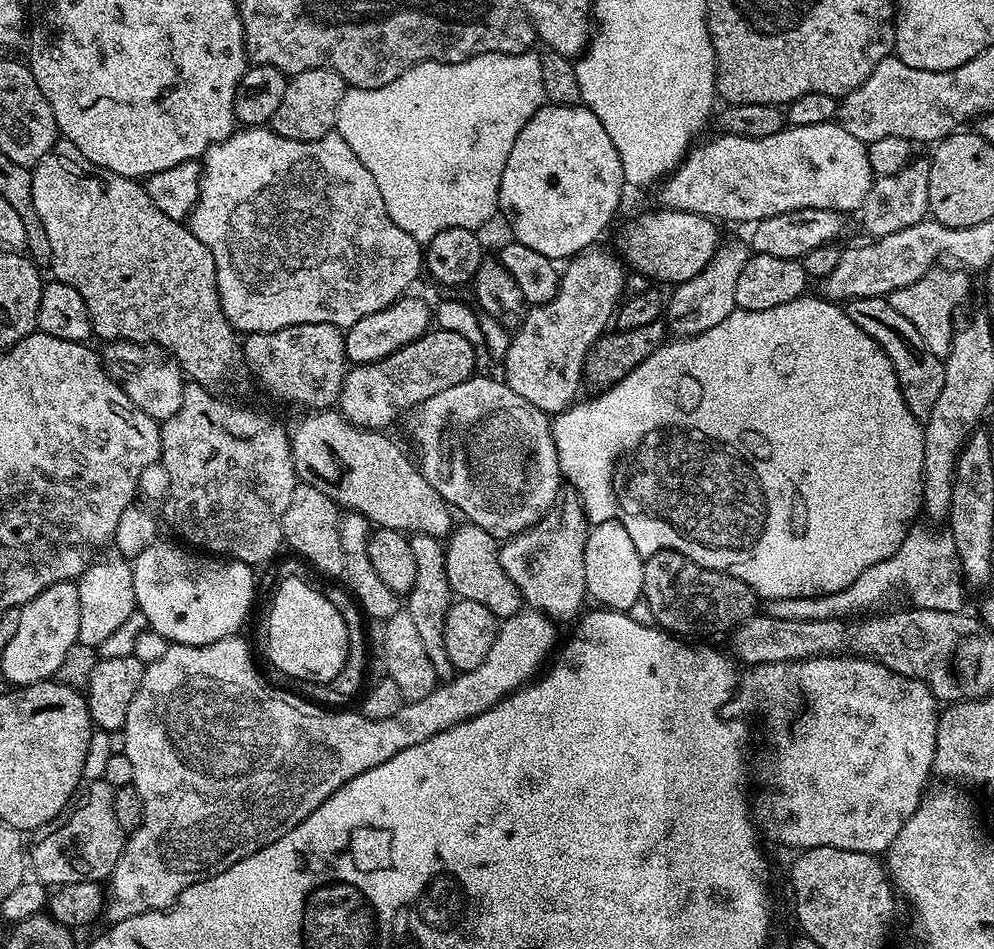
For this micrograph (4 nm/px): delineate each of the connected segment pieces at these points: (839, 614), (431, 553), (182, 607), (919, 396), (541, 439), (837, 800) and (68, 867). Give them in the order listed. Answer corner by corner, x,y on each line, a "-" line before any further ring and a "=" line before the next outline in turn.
913,525
898,551
864,570
850,586
834,594
767,600
762,610
765,615
792,622
839,620
882,601
890,589
902,587
917,608
952,613
965,607
966,581
951,532
944,528
932,531
926,526
=
421,532
415,533
409,539
409,544
410,551
414,554
414,586
406,594
406,611
410,614
410,618
414,618
414,627
418,629
426,655
434,665
437,681
451,680
456,671
444,646
444,619
448,613
448,605
454,599
454,593
446,578
445,545
441,537
=
157,538
150,546
146,546
146,550
142,550
142,554
138,554
131,561
136,607
148,619
148,628
166,638
169,644
186,646
206,646
210,642
237,635
248,616
248,611
252,608
252,599
256,596
253,565
244,564
241,560
197,554
179,543
176,544
171,544
164,538
=
882,296
874,298
854,298
843,305
844,312
858,326
858,330
866,330
878,346
890,358
890,366
894,366
894,374
898,378
898,386
906,406
910,406
910,414
921,422
930,418
934,406
938,403
938,397
942,394
942,382
944,381
944,362
941,357
930,354
930,346
922,342
922,334
914,330
914,325
903,315
894,310
894,306
888,304
=
473,374
466,382
462,382
458,386
450,386
450,390
442,390
442,394
434,394
434,398
426,398
411,409
406,418
408,418
408,432
412,435
413,442
420,447
418,467
420,473
426,478
426,482
430,482
430,486
434,486
434,490
438,490
438,494
442,494
444,501
455,509
459,515
461,512
464,515
461,517
467,523
482,526
482,530
486,530
486,534
490,534
497,541
503,542
510,536
517,536
518,533
525,532
527,528
538,523
548,512
553,511
558,500
556,491
559,490
560,484
562,485
562,477
556,447
552,438
549,413
538,410
538,406
530,406
530,402
526,402
526,398
521,398
519,394
514,394
514,390
510,390
510,386
505,384
503,379
491,380
488,376
480,375
=
851,654
812,656
808,660
758,664
749,667
745,672
748,673
745,676
743,673
739,677
734,704
737,704
744,712
757,712
764,719
764,736
768,739
768,784
772,788
766,789
757,800
756,797
754,800
754,812
762,828
762,823
764,823
764,828
770,835
777,836
786,847
796,848
795,850
830,846
851,852
887,853
894,838
898,838
898,830
902,830
902,826
911,818
914,810
920,804
921,796
925,795
926,789
929,787
928,776
933,775
932,763
936,749
936,722
938,719
938,701
935,694
921,680
906,678
902,674
882,666
876,660
=
90,780
81,783
80,787
76,789
76,792
70,798
70,802
66,802
66,806
61,810
55,818
50,822
46,822
42,827
37,828
34,835
30,840
30,868
32,868
36,873
34,873
35,879
47,886
59,886
61,884
69,884
70,882
94,882
99,880
101,882
107,881
111,877
114,866
118,862
118,858
122,854
124,849
124,842
126,839
126,834
122,830
122,826
118,826
118,817
114,815
114,789
107,781
103,780

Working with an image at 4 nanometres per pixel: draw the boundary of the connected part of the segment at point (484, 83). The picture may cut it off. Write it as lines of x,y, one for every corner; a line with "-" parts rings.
491,52
457,64
427,60
386,86
345,91
334,131
354,150
362,166
374,174
378,194
382,194
386,214
390,214
394,226
402,226
420,245
428,245
442,230
480,230
492,215
497,215
502,170
506,170
506,158
514,150
514,138
522,134
522,126
546,103
540,56
534,53

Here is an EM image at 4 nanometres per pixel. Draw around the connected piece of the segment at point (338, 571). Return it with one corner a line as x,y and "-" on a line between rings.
303,482
297,483
294,494
290,494
290,503
286,514
282,514
283,543
288,544
304,560
309,560
320,572
336,578
344,575
344,551
340,537
341,509
322,490

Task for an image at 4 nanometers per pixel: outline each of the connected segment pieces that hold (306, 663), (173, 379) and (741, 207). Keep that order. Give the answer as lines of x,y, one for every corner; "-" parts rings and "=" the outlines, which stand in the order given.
288,576
276,588
276,593
272,596
272,609
268,612
268,660
281,672
284,676
289,676
292,680
305,680
308,684
324,684
331,685
334,678
338,678
338,670
342,670
342,666
346,662
346,654
348,653
348,635
346,634
346,622
342,622
342,614
340,613
337,601
331,600
328,596
323,596
318,589
312,584
307,584
304,580
299,580
296,576
=
113,340
102,348
104,370
114,382
150,418
163,422
178,414
178,406
182,406
182,394
186,387
186,373
179,362
161,348
159,344
139,344
133,340
=
838,122
801,128
785,126
769,136
719,135
705,144
697,143
681,160
675,172
668,173
659,181
660,208
693,212
716,222
755,222
770,218
774,214
786,214
790,210
807,208
851,214
859,209
874,179
868,157
868,145
854,138
854,134
850,134

